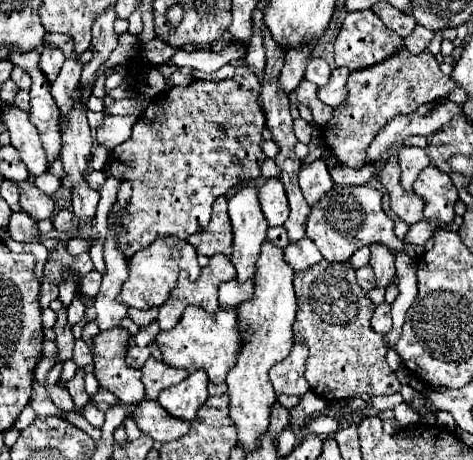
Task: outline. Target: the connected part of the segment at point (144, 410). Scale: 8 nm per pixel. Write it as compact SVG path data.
M144 399L136 403L136 409L130 413L130 417L136 421L142 433L150 435L154 441L160 443L180 439L190 431L190 423L182 423L182 419L174 419L172 415L166 415L166 411L158 407L158 401Z

